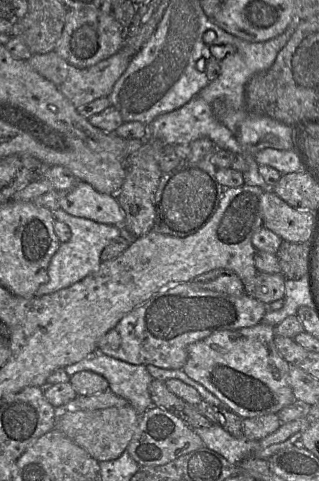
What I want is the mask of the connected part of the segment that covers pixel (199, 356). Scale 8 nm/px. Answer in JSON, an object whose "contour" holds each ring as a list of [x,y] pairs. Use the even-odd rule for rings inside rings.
{"contour":[[[264,322],[252,327],[214,332],[188,346],[188,358],[182,370],[243,419],[277,414],[296,400],[289,385],[290,364],[278,352],[274,337],[275,326]]]}

